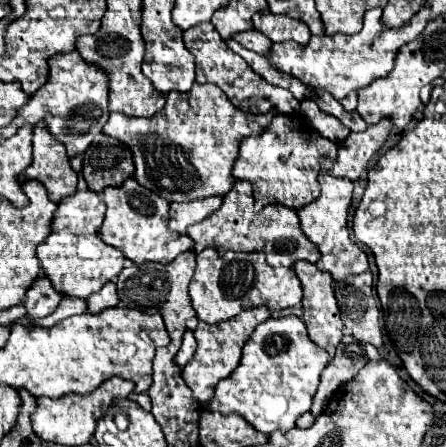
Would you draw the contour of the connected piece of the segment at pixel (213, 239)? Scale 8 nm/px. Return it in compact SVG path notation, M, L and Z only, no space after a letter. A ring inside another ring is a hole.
M231 189L223 197L223 205L213 215L209 215L197 225L191 225L187 229L187 235L195 241L195 253L201 253L207 247L217 249L217 253L221 255L225 251L261 251L265 253L265 259L271 267L293 267L293 263L299 259L305 259L309 263L317 263L319 259L317 247L313 247L313 243L305 239L305 233L299 227L297 211L279 205L269 205L261 213L255 213L253 197L239 201L239 191L235 189Z

